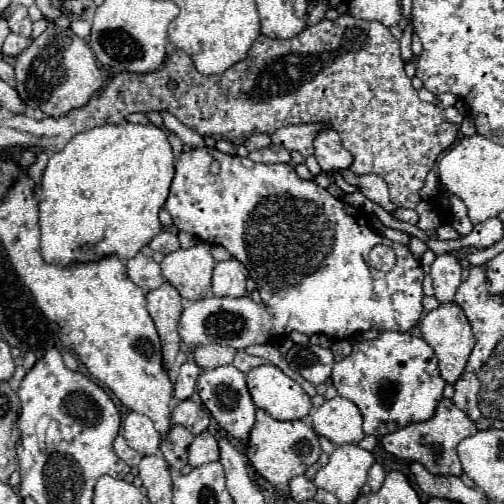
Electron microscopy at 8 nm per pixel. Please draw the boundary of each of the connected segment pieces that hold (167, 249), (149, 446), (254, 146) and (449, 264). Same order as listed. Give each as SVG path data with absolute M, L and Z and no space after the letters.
M162 230L158 236L152 238L152 242L148 246L150 246L150 250L162 252L162 254L170 254L170 252L176 252L180 248L180 242L178 242L176 234L172 234L168 230Z
M130 412L124 420L122 434L124 434L128 446L134 448L136 452L140 452L142 456L156 454L160 448L160 434L148 416Z
M252 134L252 136L244 142L244 146L246 146L248 150L260 150L260 148L270 146L270 144L272 144L272 140L270 140L268 134Z
M442 254L436 258L436 262L430 266L432 282L434 282L434 298L440 304L452 302L454 294L462 282L462 266L458 264L458 258L454 254Z

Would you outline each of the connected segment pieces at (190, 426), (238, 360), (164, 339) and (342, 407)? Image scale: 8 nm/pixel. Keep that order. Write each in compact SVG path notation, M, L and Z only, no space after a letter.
M188 398L188 400L182 400L182 402L178 402L174 406L172 422L182 424L192 434L200 434L200 432L204 432L208 428L210 416L208 416L208 410L206 410L204 404Z
M238 350L236 352L236 356L234 356L234 366L238 368L238 370L242 370L242 372L250 372L252 368L256 368L256 366L262 366L266 360L264 358L258 358L258 356L250 356L250 354L246 354L244 350Z
M162 284L160 288L148 292L148 312L154 320L154 326L160 334L162 344L162 366L168 372L172 362L180 350L180 336L178 336L178 318L182 314L182 298L178 290L170 284Z
M340 396L326 400L312 414L312 426L320 436L326 436L334 444L360 442L364 438L358 406Z

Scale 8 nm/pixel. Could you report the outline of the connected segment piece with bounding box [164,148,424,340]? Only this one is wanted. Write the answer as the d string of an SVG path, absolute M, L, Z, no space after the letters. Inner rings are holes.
M196 148L192 152L184 152L176 162L176 176L164 208L170 212L178 230L194 234L198 240L208 244L224 246L246 266L262 296L262 304L274 314L270 326L272 338L286 336L292 330L308 336L326 334L336 340L347 339L370 328L376 328L378 332L408 332L422 316L424 272L410 250L404 244L378 236L362 214L348 208L342 200L334 198L316 182L298 178L290 164L256 164L250 158L222 154L216 148ZM214 160L220 164L218 174L210 172ZM376 244L386 244L396 252L396 266L390 272L372 270L366 264L364 256Z

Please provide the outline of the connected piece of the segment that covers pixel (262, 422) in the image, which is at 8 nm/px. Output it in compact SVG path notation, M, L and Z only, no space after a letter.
M256 410L256 422L250 430L248 444L246 444L246 456L250 466L264 476L270 484L278 486L288 494L288 482L294 476L304 474L308 466L312 466L322 454L322 448L318 444L316 432L312 426L308 426L304 420L290 420L290 422L280 422L274 420L268 412Z

